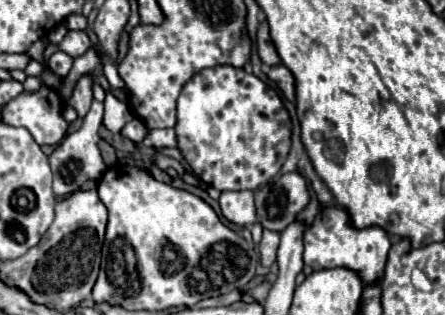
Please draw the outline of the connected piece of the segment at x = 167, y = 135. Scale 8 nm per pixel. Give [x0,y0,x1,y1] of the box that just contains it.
[139,129,177,147]

